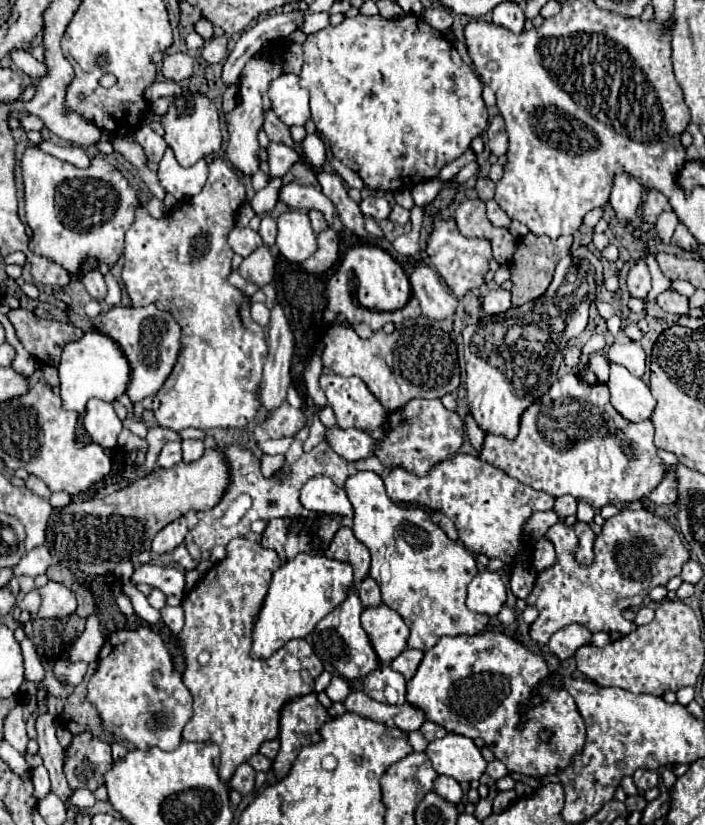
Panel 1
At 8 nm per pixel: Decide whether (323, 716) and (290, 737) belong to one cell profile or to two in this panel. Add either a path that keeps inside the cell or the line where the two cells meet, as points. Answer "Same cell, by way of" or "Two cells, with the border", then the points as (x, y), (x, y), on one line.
Same cell, by way of (299, 741)

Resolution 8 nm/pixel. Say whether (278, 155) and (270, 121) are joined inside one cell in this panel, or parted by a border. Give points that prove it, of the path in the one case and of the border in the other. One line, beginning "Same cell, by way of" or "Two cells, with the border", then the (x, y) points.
Two cells, with the border (271, 142), (282, 142), (283, 144), (286, 144), (287, 146), (294, 148), (301, 155)

